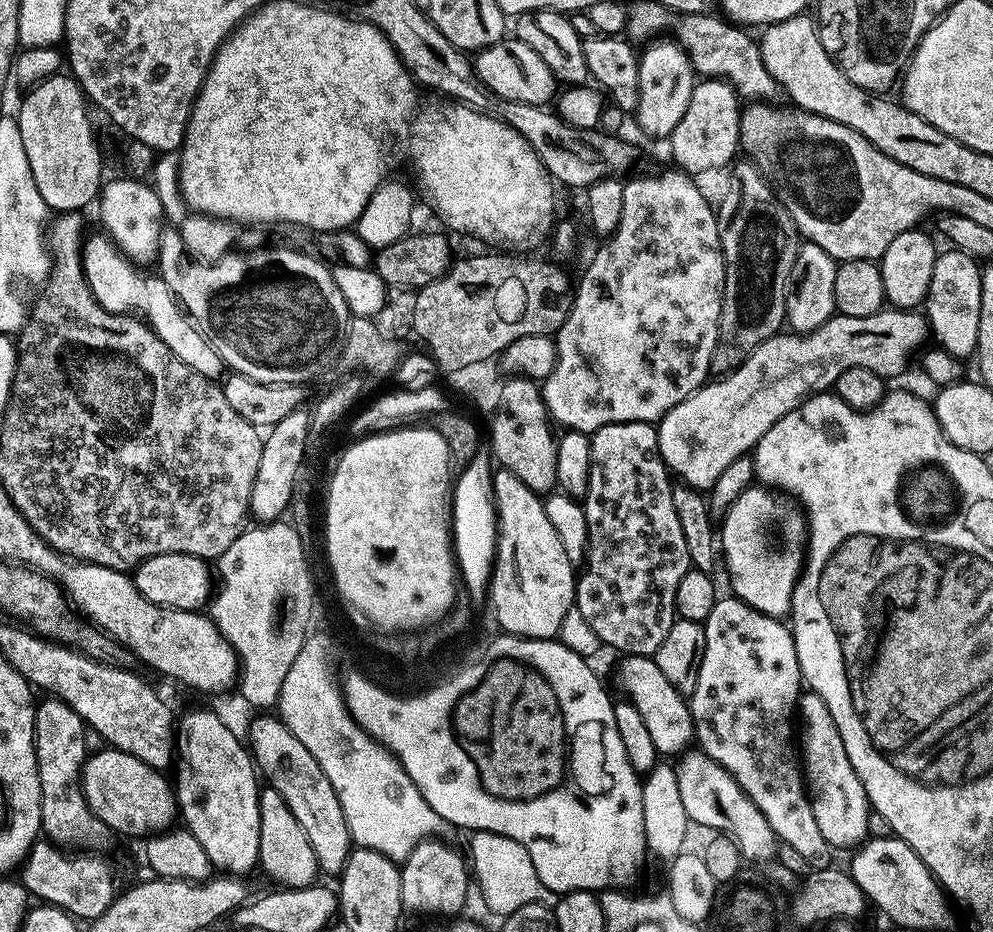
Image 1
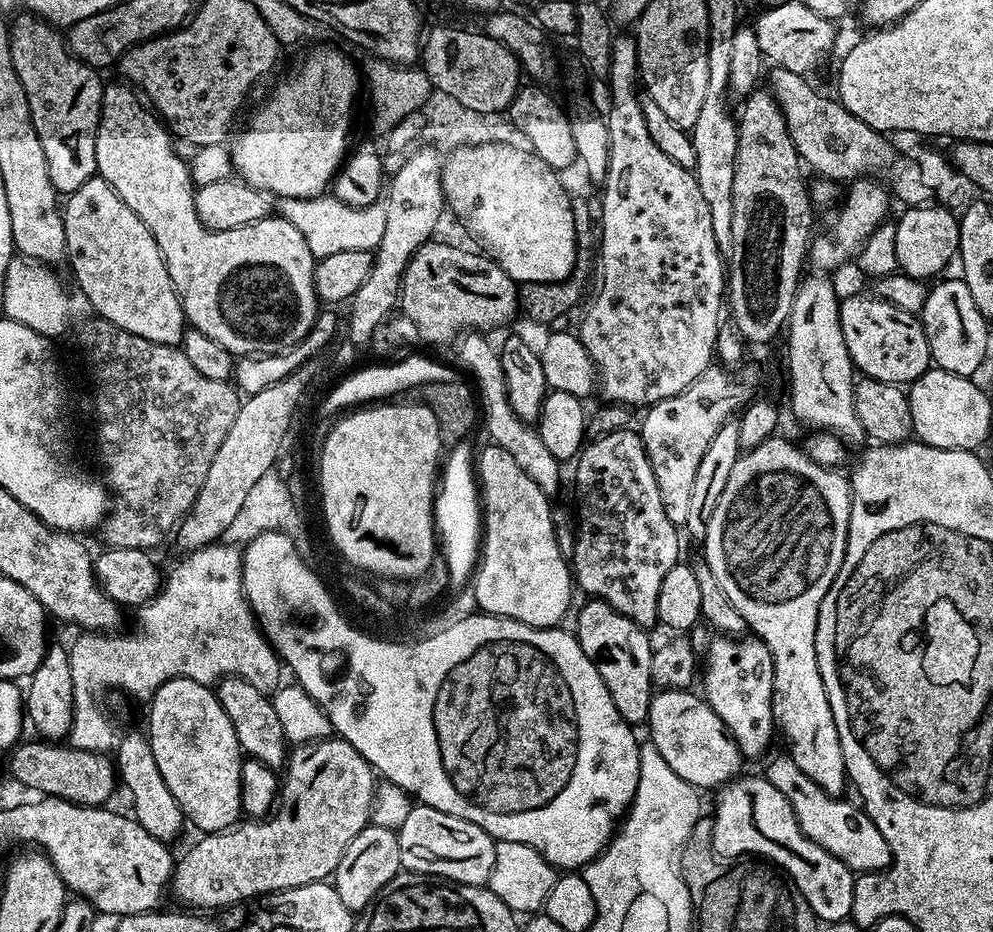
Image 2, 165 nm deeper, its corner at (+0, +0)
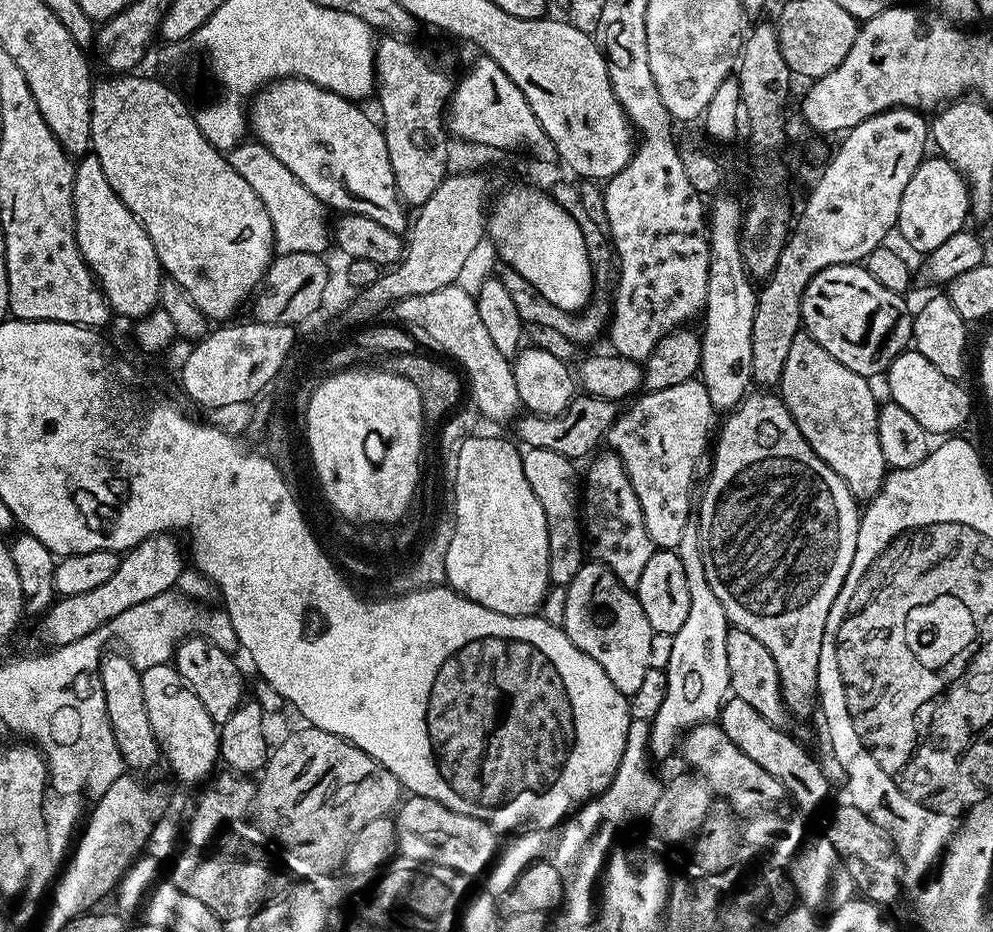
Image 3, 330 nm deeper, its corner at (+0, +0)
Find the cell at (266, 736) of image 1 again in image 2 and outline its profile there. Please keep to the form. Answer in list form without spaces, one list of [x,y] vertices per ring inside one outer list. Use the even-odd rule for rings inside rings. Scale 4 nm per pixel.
[[[225,676],[215,685],[214,691],[220,699],[222,710],[226,710],[226,718],[230,718],[238,734],[241,753],[271,768],[283,769],[290,755],[290,745],[284,737],[282,722],[278,722],[278,714],[272,705],[272,696],[258,690],[258,686],[250,686],[250,682],[246,682],[246,678],[241,676]]]

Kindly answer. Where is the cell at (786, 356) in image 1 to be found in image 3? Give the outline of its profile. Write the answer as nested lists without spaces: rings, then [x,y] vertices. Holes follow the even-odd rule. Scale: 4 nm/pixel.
[[[693,378],[681,382],[679,386],[670,386],[666,390],[644,392],[639,398],[633,399],[628,406],[628,412],[621,411],[610,426],[606,444],[611,451],[622,458],[622,466],[626,466],[630,486],[634,486],[634,494],[638,494],[638,502],[642,506],[642,518],[646,522],[646,530],[653,545],[660,550],[675,550],[678,541],[682,538],[682,530],[686,530],[686,522],[694,512],[692,484],[694,485],[696,480],[696,463],[698,458],[705,456],[710,448],[710,433],[713,431],[712,416],[714,417],[710,394],[706,394],[703,379]]]

